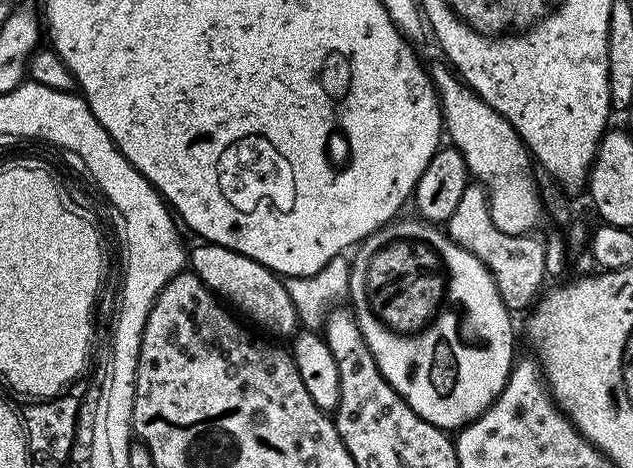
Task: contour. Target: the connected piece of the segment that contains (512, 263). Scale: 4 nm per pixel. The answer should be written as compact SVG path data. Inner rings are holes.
M467 184L453 215L445 222L445 232L461 247L465 247L465 251L477 255L477 259L485 263L485 267L497 283L497 291L508 311L516 311L515 309L527 311L534 306L544 288L543 281L545 282L547 277L544 242L540 239L538 241L535 235L506 234L495 227L490 217L487 190L483 185Z

